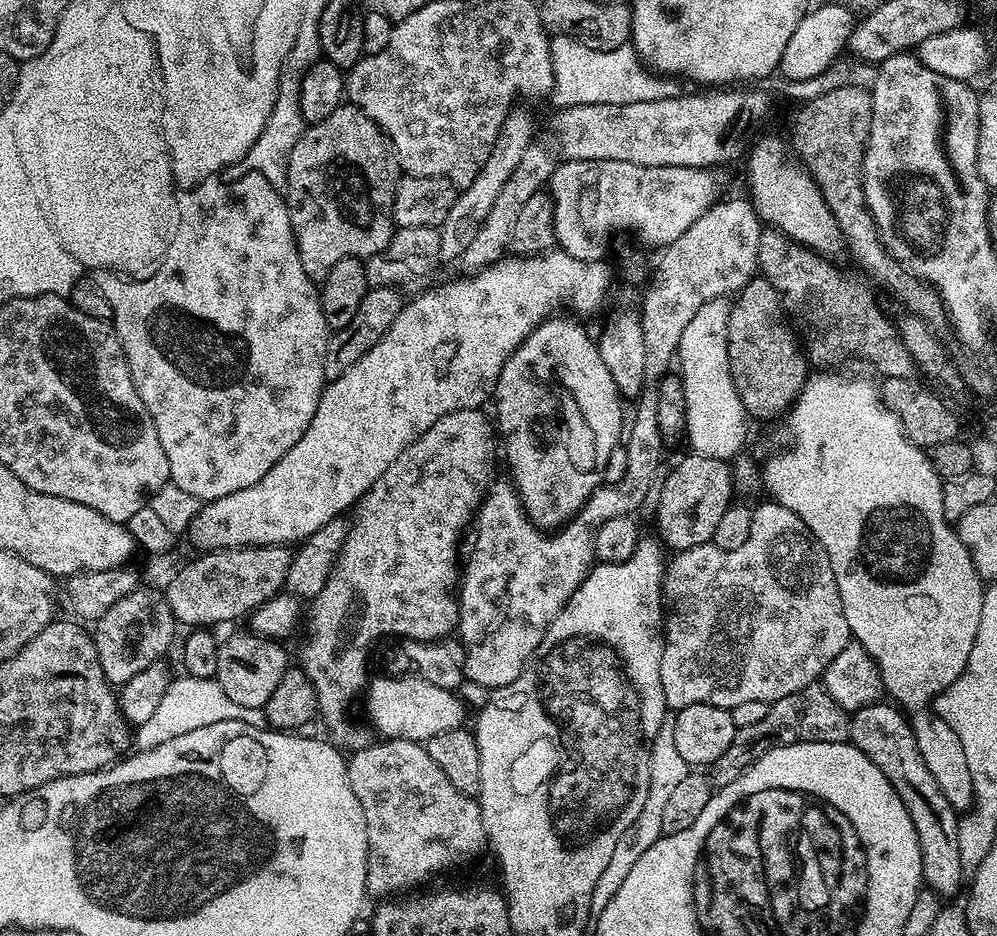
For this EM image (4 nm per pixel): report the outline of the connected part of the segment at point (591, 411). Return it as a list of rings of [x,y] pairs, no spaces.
[[[556,314],[542,321],[521,342],[518,350],[514,350],[512,357],[502,366],[502,374],[498,378],[494,393],[494,404],[496,400],[496,420],[494,416],[494,424],[498,429],[499,439],[502,441],[502,456],[504,452],[505,458],[508,459],[508,468],[512,471],[510,479],[515,484],[516,491],[520,493],[520,500],[524,504],[525,514],[536,523],[537,528],[545,530],[555,529],[557,526],[571,520],[578,509],[588,501],[590,494],[594,494],[594,490],[600,487],[604,479],[606,461],[610,458],[610,450],[614,450],[621,443],[622,429],[626,424],[626,412],[624,416],[623,410],[620,409],[622,397],[620,391],[614,386],[614,378],[610,374],[610,370],[606,370],[606,362],[602,362],[599,343],[593,337],[592,340],[588,337],[587,330],[578,321],[567,320],[566,317],[560,315]]]

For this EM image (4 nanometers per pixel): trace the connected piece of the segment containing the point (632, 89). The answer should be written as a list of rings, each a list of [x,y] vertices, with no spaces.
[[[552,36],[550,58],[554,70],[550,100],[557,104],[557,109],[574,108],[583,104],[605,104],[608,100],[650,102],[649,69],[631,43],[605,52],[603,47],[575,40],[572,36]]]

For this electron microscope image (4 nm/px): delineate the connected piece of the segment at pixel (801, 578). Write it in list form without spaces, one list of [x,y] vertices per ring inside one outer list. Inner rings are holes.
[[[775,502],[755,505],[752,508],[750,522],[750,538],[738,546],[738,550],[722,550],[711,542],[702,546],[687,548],[667,561],[664,570],[663,603],[666,605],[667,615],[664,617],[664,649],[662,650],[662,694],[664,704],[679,710],[695,704],[713,704],[719,708],[732,708],[742,702],[764,702],[773,704],[778,698],[786,698],[786,694],[794,694],[803,688],[811,688],[823,677],[825,668],[842,654],[842,650],[850,643],[850,633],[846,626],[845,615],[842,614],[842,600],[838,594],[838,584],[834,582],[834,572],[830,570],[830,562],[819,544],[812,539],[808,527],[802,520],[784,506]]]

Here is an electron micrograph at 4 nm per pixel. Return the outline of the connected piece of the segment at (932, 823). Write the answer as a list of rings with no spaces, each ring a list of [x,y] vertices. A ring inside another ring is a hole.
[[[888,702],[867,704],[865,708],[851,713],[848,734],[851,744],[862,750],[862,754],[866,754],[866,758],[870,758],[882,774],[886,774],[898,798],[902,798],[902,806],[906,806],[918,834],[923,883],[941,898],[955,897],[952,895],[959,890],[960,880],[965,879],[962,862],[958,862],[960,820],[956,809],[946,802],[946,794],[942,794],[938,782],[934,782],[926,762],[922,762],[922,754],[918,754],[918,742],[912,733],[909,717]]]

